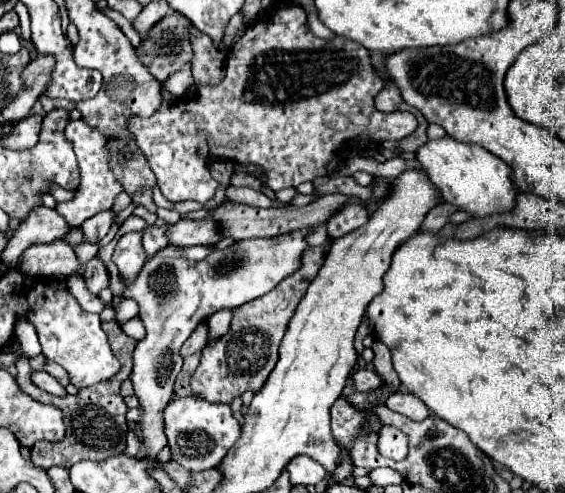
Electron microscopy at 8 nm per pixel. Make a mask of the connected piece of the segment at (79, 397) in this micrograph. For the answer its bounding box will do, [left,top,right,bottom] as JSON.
[16,320,136,468]

